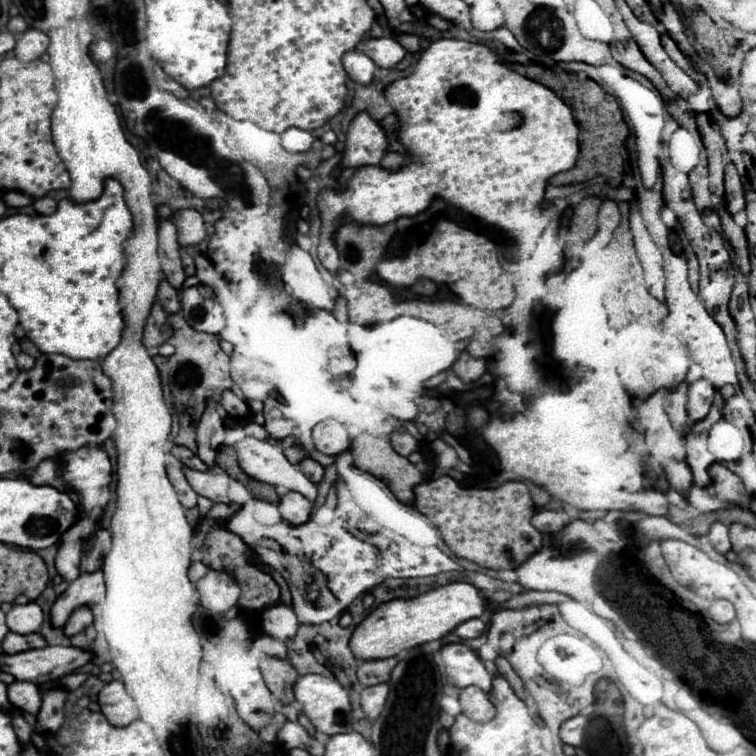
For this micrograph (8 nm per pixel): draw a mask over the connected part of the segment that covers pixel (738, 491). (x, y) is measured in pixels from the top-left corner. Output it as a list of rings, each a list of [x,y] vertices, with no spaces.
[[[713,463],[709,469],[709,475],[713,479],[713,487],[715,487],[715,495],[721,499],[721,501],[729,501],[729,503],[735,503],[735,505],[749,505],[751,501],[751,495],[745,491],[741,479],[731,473],[725,465],[721,463]]]

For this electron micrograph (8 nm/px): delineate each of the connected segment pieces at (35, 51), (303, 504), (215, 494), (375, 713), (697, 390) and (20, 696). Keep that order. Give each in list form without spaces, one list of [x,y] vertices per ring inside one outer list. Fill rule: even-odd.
[[[31,27],[25,33],[17,35],[17,45],[13,49],[13,55],[19,61],[35,61],[47,51],[47,45],[49,45],[49,37],[43,31]]]
[[[289,491],[285,497],[281,497],[279,511],[281,511],[281,517],[283,517],[289,525],[299,527],[299,525],[303,525],[303,523],[309,521],[311,511],[313,511],[313,503],[307,501],[301,493]]]
[[[185,469],[185,477],[189,481],[189,485],[193,487],[193,491],[197,495],[203,495],[207,499],[211,499],[213,503],[231,503],[227,497],[227,487],[231,477],[223,471],[195,471],[195,469]]]
[[[373,685],[373,687],[363,689],[363,693],[361,693],[361,709],[371,721],[375,721],[379,717],[379,713],[383,711],[383,705],[387,701],[387,693],[389,693],[387,685]]]
[[[705,379],[693,381],[689,385],[689,391],[687,391],[687,413],[689,413],[689,419],[693,419],[691,423],[703,419],[709,413],[709,407],[713,403],[713,395],[715,395],[715,387],[711,383],[707,383]]]
[[[13,681],[7,687],[7,699],[13,707],[35,715],[41,707],[41,689],[27,681]]]

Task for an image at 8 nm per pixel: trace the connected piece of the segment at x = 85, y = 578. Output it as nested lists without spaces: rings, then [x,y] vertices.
[[[101,571],[83,573],[69,583],[65,593],[51,607],[51,627],[65,627],[69,615],[81,605],[97,605],[105,597],[105,577]]]

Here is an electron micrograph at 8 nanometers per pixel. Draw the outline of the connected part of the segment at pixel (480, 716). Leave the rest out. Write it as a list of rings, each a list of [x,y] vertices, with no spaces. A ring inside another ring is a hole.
[[[473,685],[461,689],[459,703],[461,703],[461,711],[473,721],[489,721],[495,713],[495,707],[489,701],[489,695]]]

